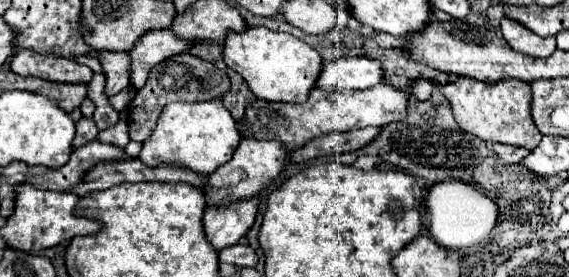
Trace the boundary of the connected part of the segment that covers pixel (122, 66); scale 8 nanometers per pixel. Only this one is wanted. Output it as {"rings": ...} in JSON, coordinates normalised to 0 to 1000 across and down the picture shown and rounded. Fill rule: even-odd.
{"rings":[[[174,184],[174,227],[185,256],[188,307],[185,307],[185,343],[199,350],[220,314],[227,314],[227,235],[230,213],[223,191],[206,191],[206,184]]]}

